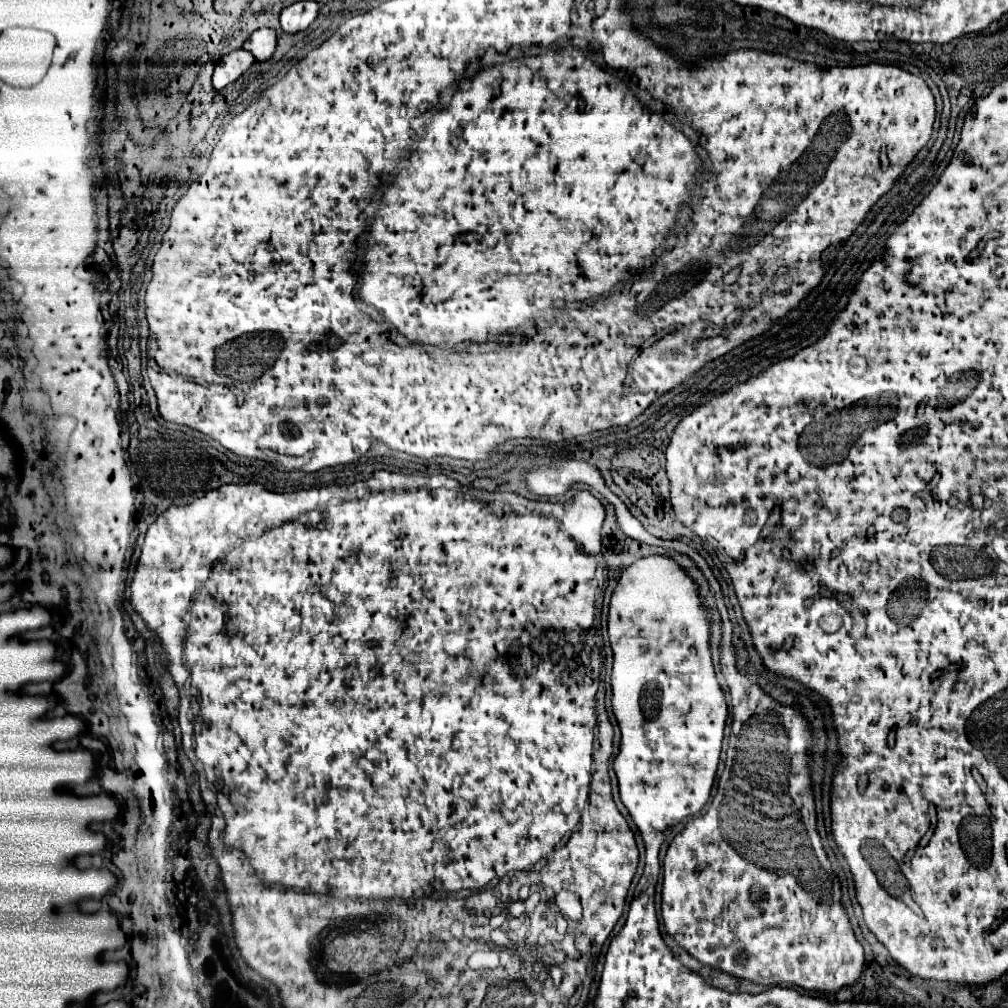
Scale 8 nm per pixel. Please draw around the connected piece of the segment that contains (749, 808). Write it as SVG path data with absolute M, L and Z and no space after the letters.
M724 634L722 644L722 658L720 658L722 674L730 688L732 698L732 726L730 726L730 744L726 752L726 770L718 782L716 796L712 798L712 804L704 816L698 816L686 824L686 828L670 842L666 858L664 858L664 884L662 884L662 920L666 926L666 932L674 938L674 942L686 950L690 956L700 960L702 964L710 968L718 968L730 976L750 980L754 984L764 986L778 986L778 984L794 984L804 990L818 990L824 994L836 994L840 988L854 986L866 966L866 956L862 944L856 940L854 930L850 926L846 908L842 904L842 890L840 880L832 872L832 864L826 856L826 850L822 846L818 826L816 826L816 806L814 806L814 790L812 790L812 770L810 770L810 754L812 754L812 730L808 724L808 718L802 710L794 706L784 706L770 698L758 684L750 682L746 676L740 674L736 660L734 660L734 646Z

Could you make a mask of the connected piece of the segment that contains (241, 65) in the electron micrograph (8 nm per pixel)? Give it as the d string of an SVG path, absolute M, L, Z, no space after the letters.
M242 48L226 54L214 68L214 76L212 76L214 88L222 90L234 80L238 80L252 66L252 62L254 62L254 56Z

